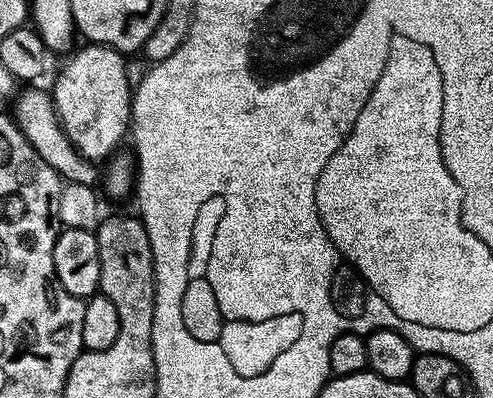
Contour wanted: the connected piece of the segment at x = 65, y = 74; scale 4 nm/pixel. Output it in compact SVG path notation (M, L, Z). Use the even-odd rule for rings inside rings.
M88 42L83 46L85 48L77 47L67 57L68 65L55 73L56 85L51 86L50 93L60 124L77 151L85 160L107 161L120 139L129 135L134 84L128 81L125 53L104 44Z

